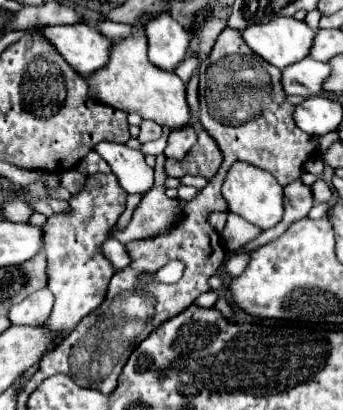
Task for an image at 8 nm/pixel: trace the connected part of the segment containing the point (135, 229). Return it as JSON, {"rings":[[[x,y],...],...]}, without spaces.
{"rings":[[[164,153],[157,156],[157,164],[154,167],[154,186],[149,194],[143,196],[141,204],[133,210],[133,216],[125,228],[113,228],[111,238],[117,238],[119,242],[127,244],[131,240],[143,240],[151,236],[159,236],[168,232],[179,218],[181,218],[181,206],[176,199],[165,196],[166,188],[163,188],[163,180],[167,175],[163,168]]]}

